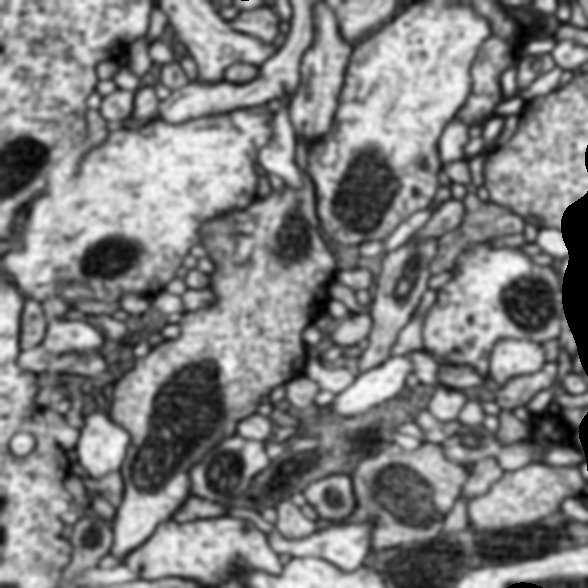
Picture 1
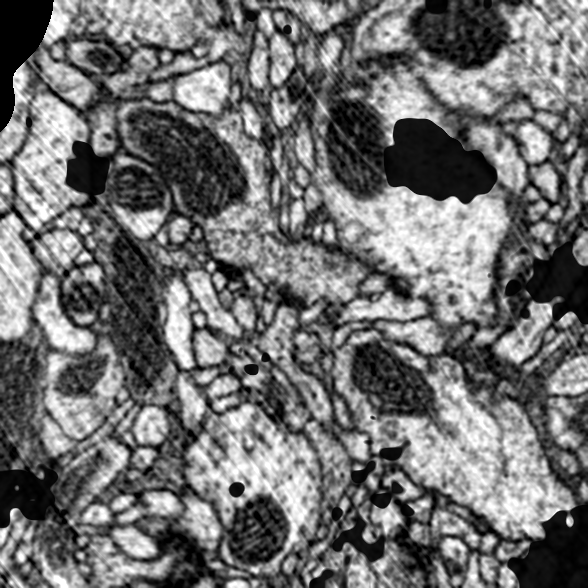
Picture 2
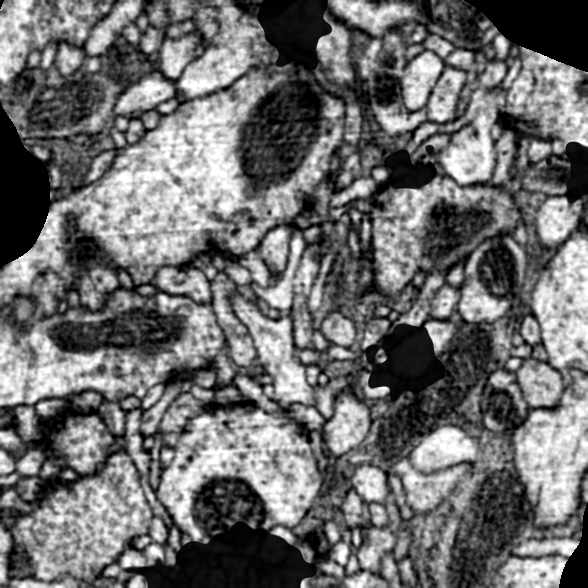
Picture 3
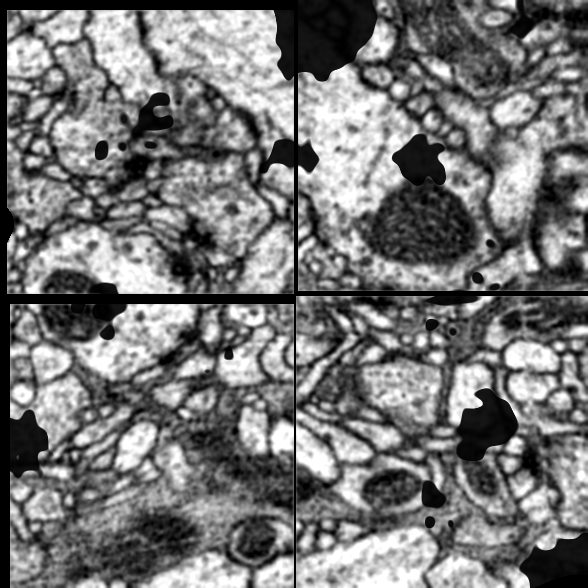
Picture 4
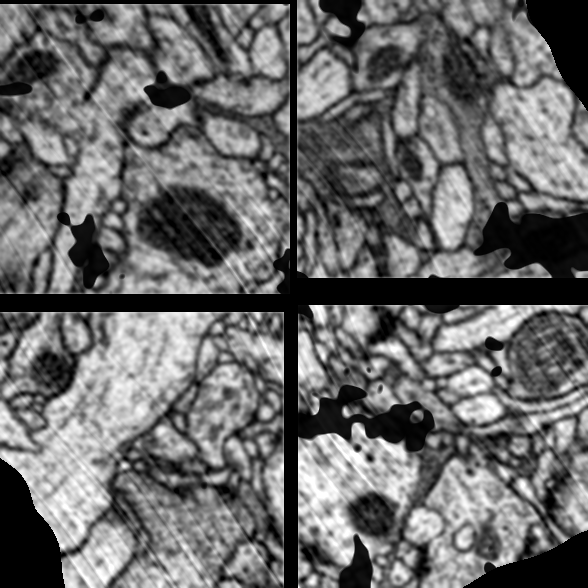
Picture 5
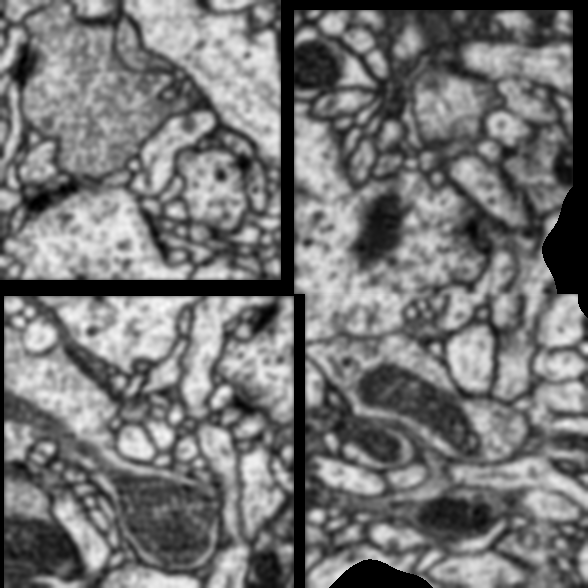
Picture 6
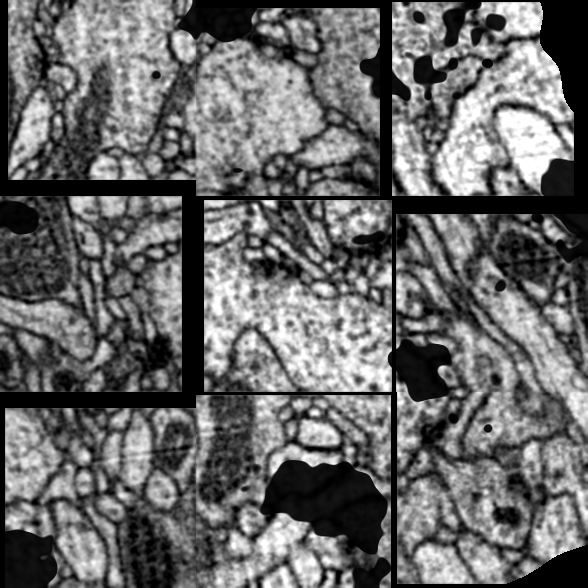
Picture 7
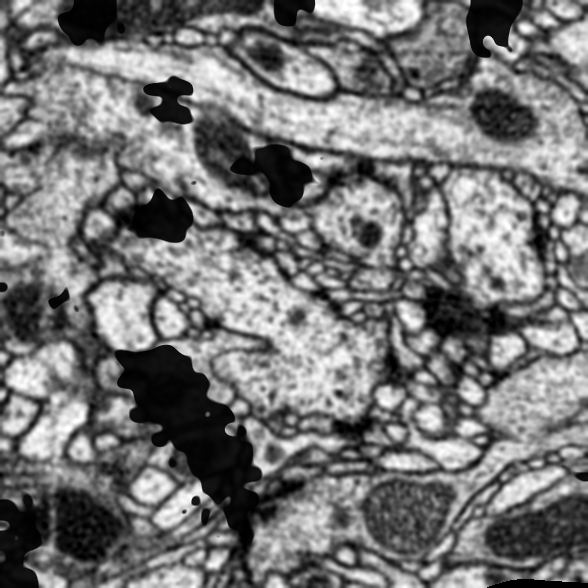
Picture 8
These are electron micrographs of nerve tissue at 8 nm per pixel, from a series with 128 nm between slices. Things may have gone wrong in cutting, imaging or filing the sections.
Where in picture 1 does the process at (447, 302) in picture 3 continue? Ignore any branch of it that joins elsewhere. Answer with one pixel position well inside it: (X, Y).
(256, 428)

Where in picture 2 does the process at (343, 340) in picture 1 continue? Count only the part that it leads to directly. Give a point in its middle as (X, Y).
(243, 307)

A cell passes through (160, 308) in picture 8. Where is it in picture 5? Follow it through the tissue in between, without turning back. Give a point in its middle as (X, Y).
(231, 137)

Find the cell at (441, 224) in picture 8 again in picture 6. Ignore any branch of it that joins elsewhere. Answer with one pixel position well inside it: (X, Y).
(158, 152)

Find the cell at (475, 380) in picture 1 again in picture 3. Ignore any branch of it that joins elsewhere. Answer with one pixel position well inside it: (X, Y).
(348, 427)

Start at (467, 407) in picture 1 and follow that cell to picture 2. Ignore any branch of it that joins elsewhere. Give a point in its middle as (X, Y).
(142, 455)

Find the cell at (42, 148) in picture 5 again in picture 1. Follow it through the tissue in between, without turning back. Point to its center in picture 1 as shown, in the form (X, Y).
(117, 105)

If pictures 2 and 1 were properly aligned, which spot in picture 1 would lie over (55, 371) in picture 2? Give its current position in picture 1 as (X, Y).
(408, 519)

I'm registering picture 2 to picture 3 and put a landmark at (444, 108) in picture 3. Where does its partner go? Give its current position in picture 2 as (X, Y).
(250, 65)

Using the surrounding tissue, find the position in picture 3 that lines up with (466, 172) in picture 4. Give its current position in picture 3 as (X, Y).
(229, 97)

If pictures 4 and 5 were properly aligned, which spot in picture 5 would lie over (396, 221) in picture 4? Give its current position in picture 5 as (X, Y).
(196, 234)

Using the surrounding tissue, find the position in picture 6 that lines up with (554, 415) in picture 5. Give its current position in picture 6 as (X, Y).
(105, 504)

